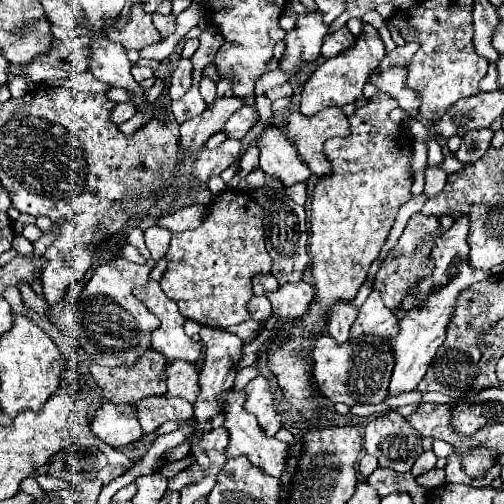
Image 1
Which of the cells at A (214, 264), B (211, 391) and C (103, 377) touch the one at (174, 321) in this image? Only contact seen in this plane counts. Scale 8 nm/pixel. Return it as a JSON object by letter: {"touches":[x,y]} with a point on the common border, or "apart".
{"A":{"touches":[173,299]},"B":{"touches":[202,347]},"C":{"touches":[161,353]}}

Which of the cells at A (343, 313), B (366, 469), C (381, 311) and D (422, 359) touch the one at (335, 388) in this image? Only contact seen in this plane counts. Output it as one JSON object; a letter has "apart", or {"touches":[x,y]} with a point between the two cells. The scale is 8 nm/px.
{"A":{"touches":[335,338]},"B":"apart","C":{"touches":[369,333]},"D":{"touches":[393,365]}}

